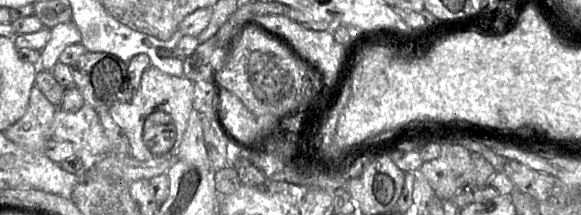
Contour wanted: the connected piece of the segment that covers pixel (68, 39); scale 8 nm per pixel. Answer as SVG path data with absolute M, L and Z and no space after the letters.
M71 20L51 28L49 39L45 47L40 51L41 60L39 68L51 71L59 62L59 56L63 50L71 44L81 43L81 39L79 29Z

